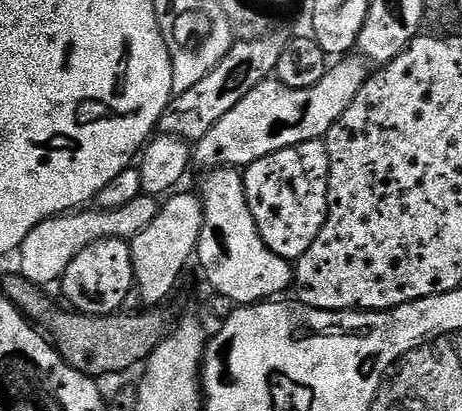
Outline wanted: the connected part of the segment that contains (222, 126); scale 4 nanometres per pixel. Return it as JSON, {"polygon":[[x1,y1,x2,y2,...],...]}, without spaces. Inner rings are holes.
{"polygon":[[343,57,332,62,325,77,309,89,289,89,272,77,266,79,257,89,245,93,205,137,201,137,193,147,193,159,203,169,234,167,245,169,253,161,271,155,281,149,295,147,298,143,308,143,310,139,322,140,329,129,349,109,353,97,369,78,369,67,362,58]]}

